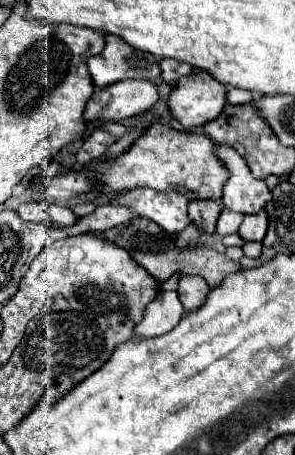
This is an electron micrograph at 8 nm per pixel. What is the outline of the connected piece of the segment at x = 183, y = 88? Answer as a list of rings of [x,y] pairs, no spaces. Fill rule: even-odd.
[[[193,71],[191,75],[185,75],[185,79],[181,79],[181,83],[177,83],[169,95],[171,115],[185,129],[195,129],[207,121],[217,119],[221,115],[223,107],[225,107],[225,85],[215,81],[207,71]]]

